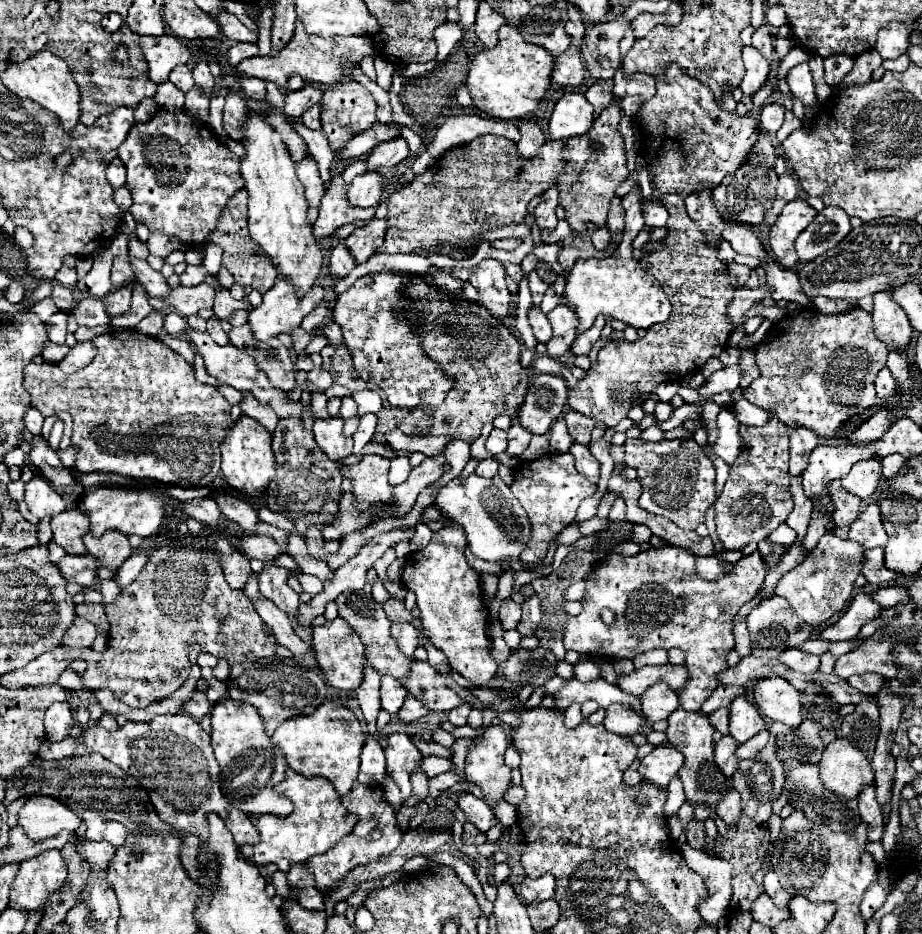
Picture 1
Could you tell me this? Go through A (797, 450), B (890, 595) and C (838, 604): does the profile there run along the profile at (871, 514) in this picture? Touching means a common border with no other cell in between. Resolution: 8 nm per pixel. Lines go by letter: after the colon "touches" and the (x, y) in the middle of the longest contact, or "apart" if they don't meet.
A: apart
B: apart
C: touches (856, 543)

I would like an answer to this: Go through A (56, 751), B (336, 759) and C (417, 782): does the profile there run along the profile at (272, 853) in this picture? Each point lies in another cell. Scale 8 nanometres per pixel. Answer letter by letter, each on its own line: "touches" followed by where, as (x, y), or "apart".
A: touches (258, 833)
B: touches (317, 776)
C: apart

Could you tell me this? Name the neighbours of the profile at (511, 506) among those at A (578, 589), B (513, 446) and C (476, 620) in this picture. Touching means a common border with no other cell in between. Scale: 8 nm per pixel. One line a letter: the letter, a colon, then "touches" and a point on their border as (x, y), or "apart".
A: apart
B: apart
C: touches (464, 530)

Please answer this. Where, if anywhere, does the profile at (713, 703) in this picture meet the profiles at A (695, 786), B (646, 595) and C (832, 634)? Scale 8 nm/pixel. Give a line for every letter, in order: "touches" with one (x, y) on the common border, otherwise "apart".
A: touches (703, 714)
B: touches (708, 696)
C: apart

